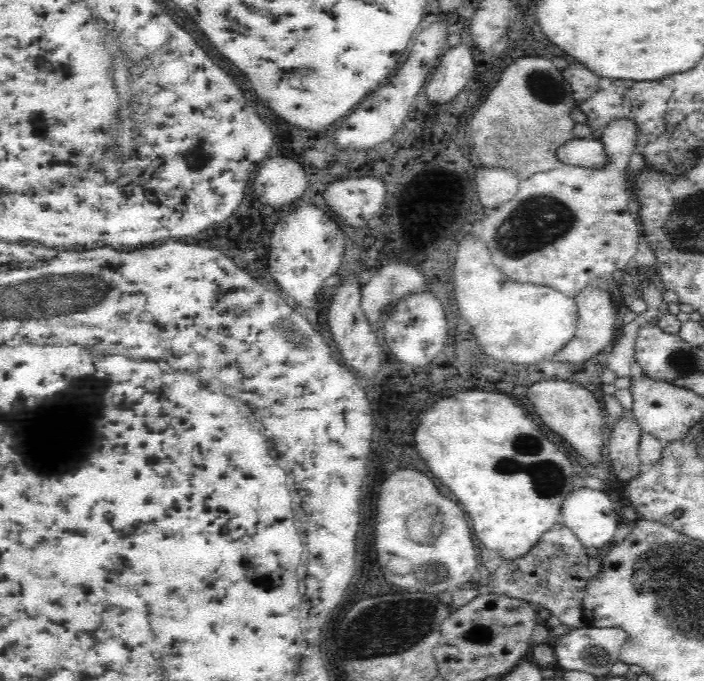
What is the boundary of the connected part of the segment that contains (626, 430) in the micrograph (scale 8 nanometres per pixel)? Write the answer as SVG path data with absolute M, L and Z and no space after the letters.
M624 417L618 422L611 422L613 433L606 452L610 457L612 474L618 480L629 481L644 466L638 453L639 433L641 428L634 418Z

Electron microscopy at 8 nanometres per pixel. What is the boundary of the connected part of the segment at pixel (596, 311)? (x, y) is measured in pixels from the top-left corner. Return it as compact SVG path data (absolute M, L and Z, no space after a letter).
M593 281L576 295L578 301L578 326L575 336L566 344L562 350L556 352L558 360L568 360L570 363L588 361L594 354L602 352L604 348L612 342L615 336L615 317L618 310L614 308L614 300L605 281Z

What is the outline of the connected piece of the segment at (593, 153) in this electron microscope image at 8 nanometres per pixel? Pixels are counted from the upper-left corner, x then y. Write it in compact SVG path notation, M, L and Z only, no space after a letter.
M574 137L557 150L562 163L576 164L580 167L594 168L606 160L604 146L599 140L589 137Z

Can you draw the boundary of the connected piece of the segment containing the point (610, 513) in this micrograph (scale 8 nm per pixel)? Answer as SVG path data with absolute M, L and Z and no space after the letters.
M578 488L570 492L570 496L564 500L561 514L563 523L574 531L586 547L595 546L598 549L613 540L616 529L623 522L616 513L617 508L613 498L606 492L592 488Z

